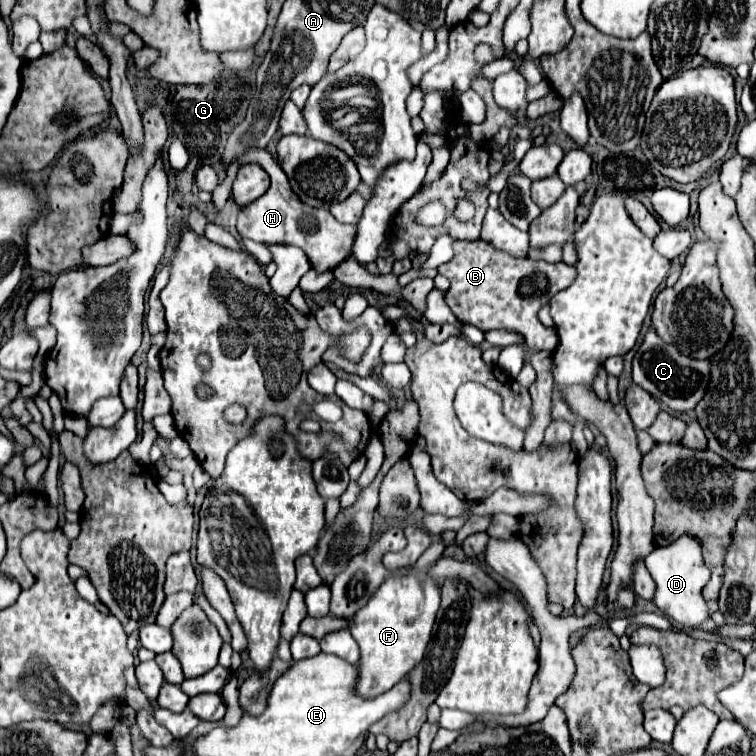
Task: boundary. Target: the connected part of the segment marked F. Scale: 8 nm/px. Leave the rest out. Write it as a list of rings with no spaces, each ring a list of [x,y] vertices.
[[[412,571],[406,577],[390,577],[378,587],[366,607],[356,611],[350,625],[350,633],[360,647],[360,673],[354,693],[366,699],[378,697],[402,681],[422,661],[438,607],[440,587],[426,575],[426,571]]]

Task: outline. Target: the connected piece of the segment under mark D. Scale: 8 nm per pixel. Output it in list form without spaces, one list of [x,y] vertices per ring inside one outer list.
[[[680,535],[674,543],[656,547],[646,557],[644,565],[656,581],[654,603],[660,611],[684,627],[698,627],[708,619],[708,607],[700,591],[710,581],[710,569],[702,561],[702,543],[694,535]]]

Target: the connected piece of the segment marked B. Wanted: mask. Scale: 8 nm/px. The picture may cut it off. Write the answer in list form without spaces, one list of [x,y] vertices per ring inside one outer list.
[[[454,241],[454,257],[438,267],[438,273],[448,277],[450,289],[446,291],[446,303],[452,313],[476,325],[482,331],[512,329],[524,335],[530,349],[554,351],[558,347],[558,335],[554,329],[544,327],[536,313],[546,305],[556,291],[566,289],[576,279],[576,269],[566,263],[550,265],[546,261],[532,261],[528,257],[518,259],[502,251],[494,251],[490,243]]]

